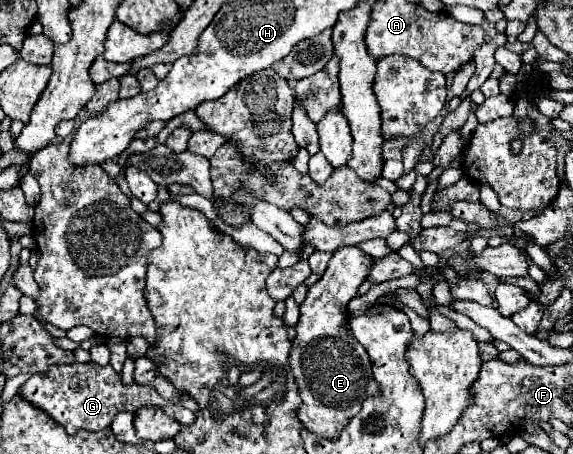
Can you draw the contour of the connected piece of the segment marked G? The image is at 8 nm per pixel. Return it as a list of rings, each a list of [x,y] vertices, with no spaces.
[[[71,364],[71,366],[49,366],[49,374],[31,376],[19,390],[19,394],[33,406],[45,410],[57,424],[65,428],[67,434],[77,434],[79,430],[103,430],[107,428],[117,412],[135,412],[141,406],[165,406],[157,390],[151,386],[131,384],[125,386],[121,376],[107,364]]]

